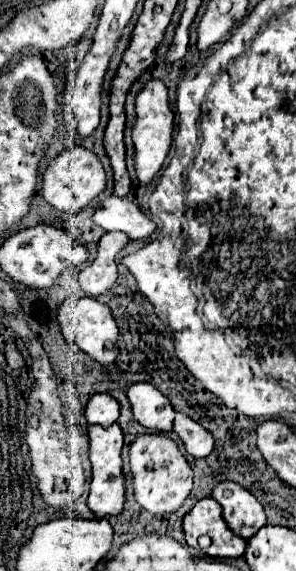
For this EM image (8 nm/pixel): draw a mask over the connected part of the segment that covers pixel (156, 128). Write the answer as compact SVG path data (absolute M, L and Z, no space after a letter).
M152 80L144 86L144 90L136 96L136 124L132 130L132 140L136 146L136 176L140 182L150 184L152 178L164 164L164 158L172 146L174 134L174 112L168 100L168 88L162 80Z

